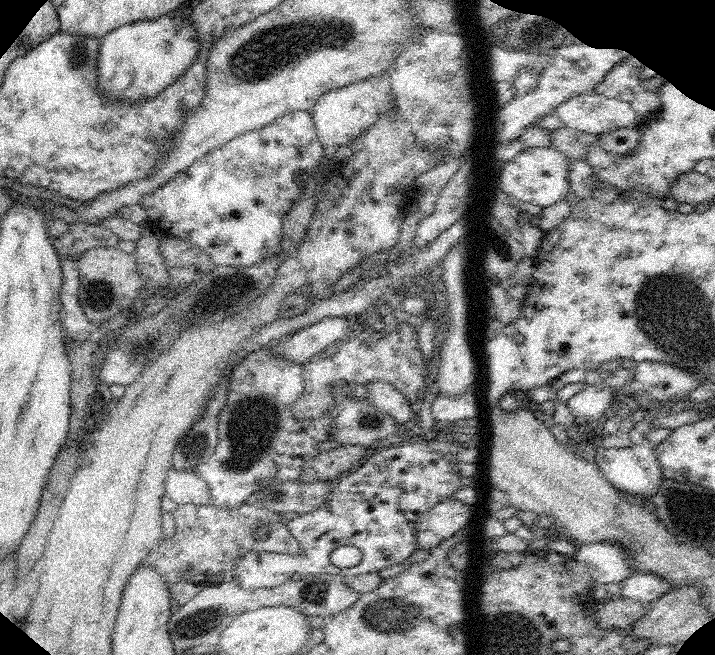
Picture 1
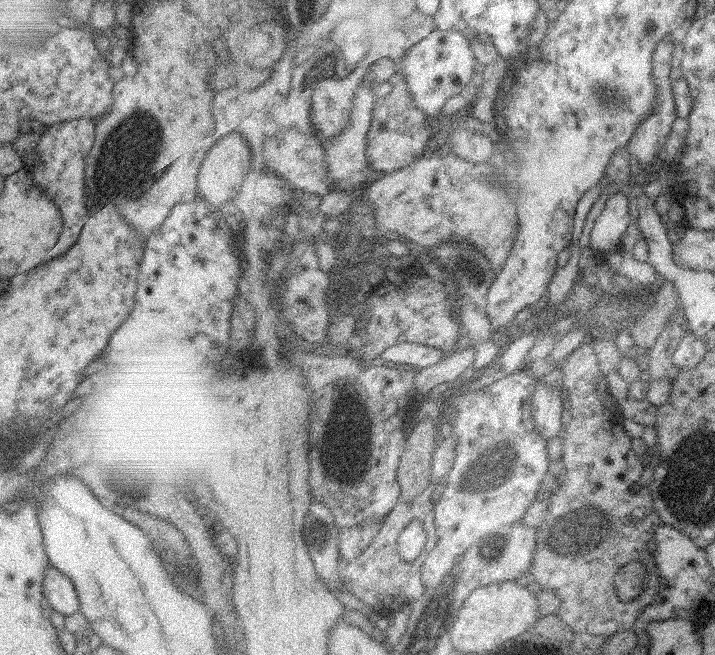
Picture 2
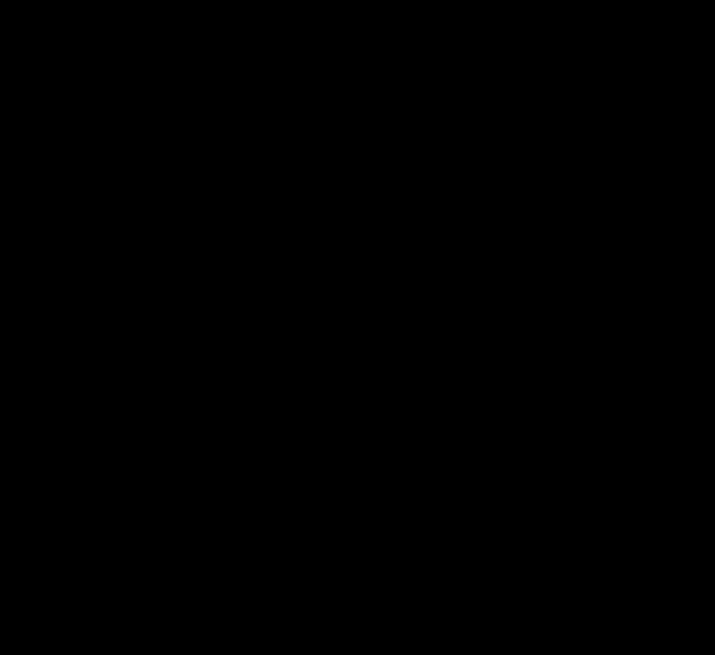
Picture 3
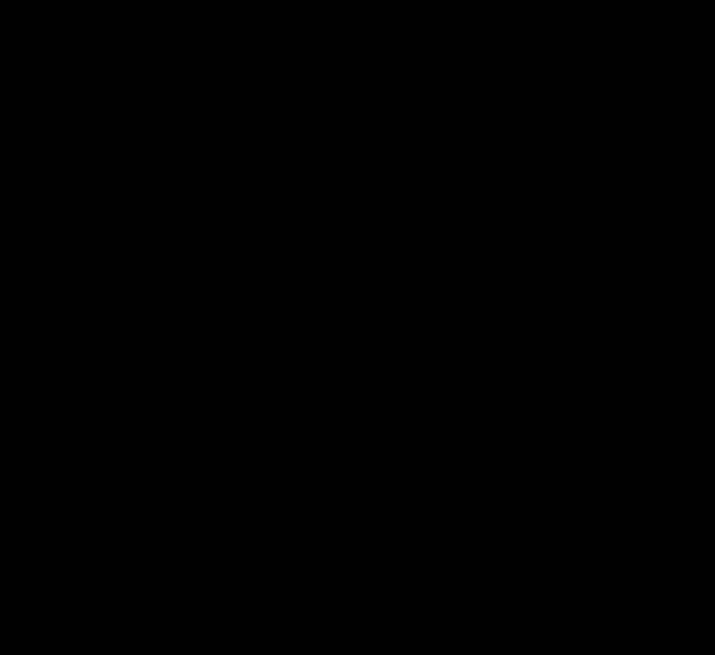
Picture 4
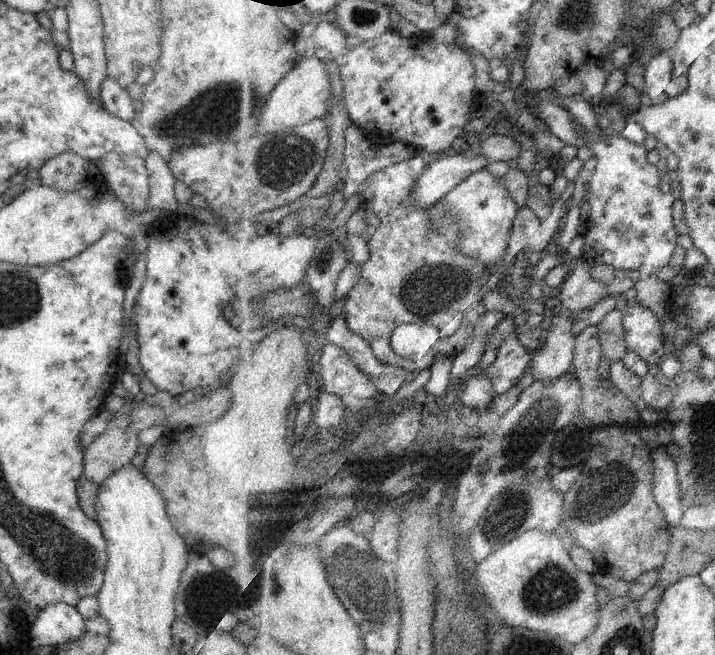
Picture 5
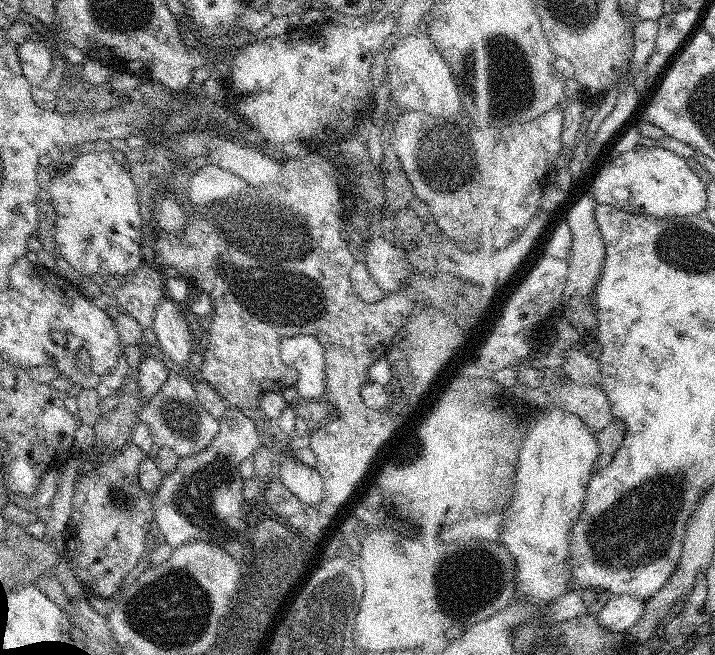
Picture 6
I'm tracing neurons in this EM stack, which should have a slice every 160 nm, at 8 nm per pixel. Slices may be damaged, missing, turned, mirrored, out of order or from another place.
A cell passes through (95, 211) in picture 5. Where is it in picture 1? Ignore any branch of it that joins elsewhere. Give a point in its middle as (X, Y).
(137, 61)

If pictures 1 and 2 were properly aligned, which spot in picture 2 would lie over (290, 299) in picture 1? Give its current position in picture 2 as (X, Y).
(283, 350)

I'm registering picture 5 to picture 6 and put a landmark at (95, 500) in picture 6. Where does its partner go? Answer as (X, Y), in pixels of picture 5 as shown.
(644, 482)

